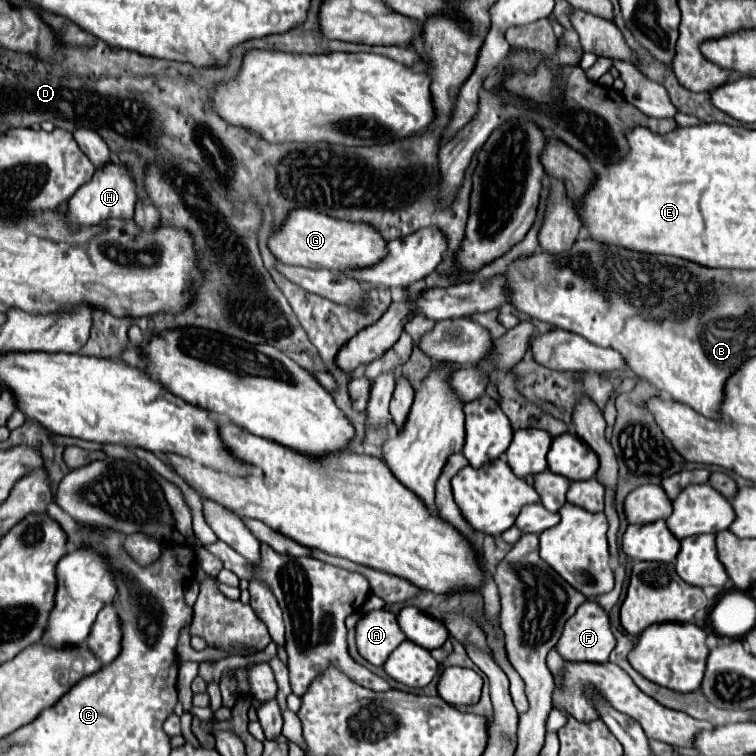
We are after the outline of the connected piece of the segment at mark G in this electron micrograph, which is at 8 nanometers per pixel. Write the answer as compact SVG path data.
M296 208L288 214L288 220L280 230L272 234L268 240L272 254L288 266L302 268L328 268L340 272L352 272L360 268L370 268L378 264L386 254L386 240L380 232L366 222L348 222L338 220L328 214L316 212L312 208Z

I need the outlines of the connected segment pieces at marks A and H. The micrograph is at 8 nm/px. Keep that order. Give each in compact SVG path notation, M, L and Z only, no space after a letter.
M388 610L366 612L356 624L356 648L358 654L372 666L382 666L406 636L400 632L396 616Z
M110 162L100 166L92 180L80 186L76 194L68 202L68 222L72 226L92 226L100 224L104 218L132 218L136 204L136 184L134 176L118 162Z

